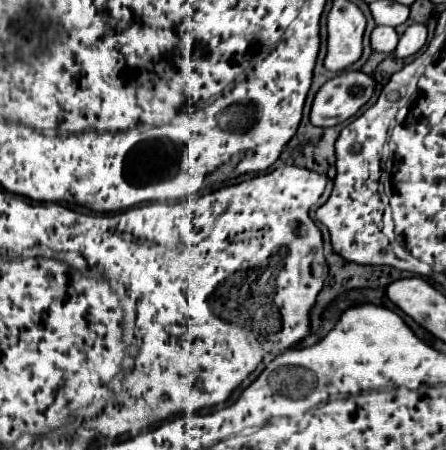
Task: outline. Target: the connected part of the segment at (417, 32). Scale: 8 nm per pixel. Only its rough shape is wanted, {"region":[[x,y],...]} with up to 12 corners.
{"region":[[411,24],[395,56],[417,54],[427,42],[427,24]]}

